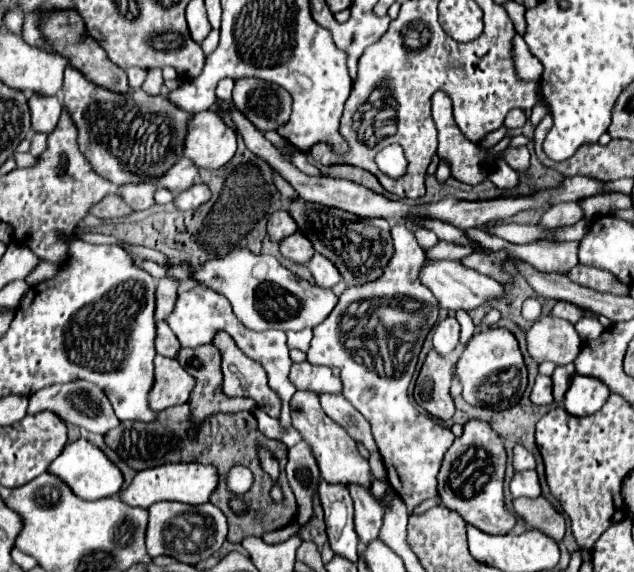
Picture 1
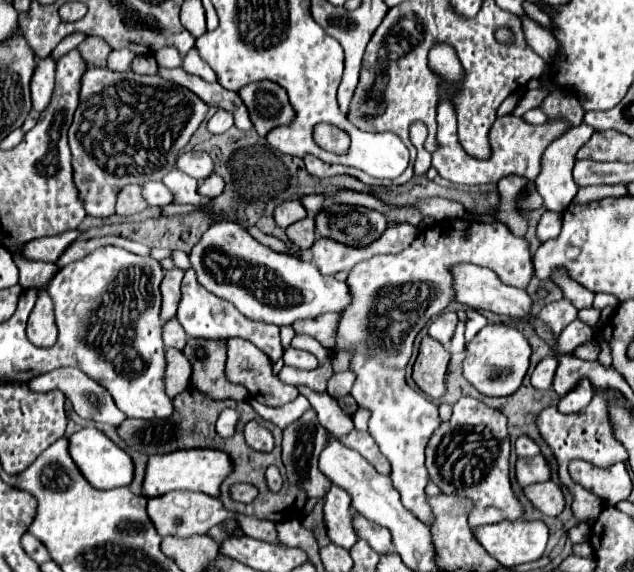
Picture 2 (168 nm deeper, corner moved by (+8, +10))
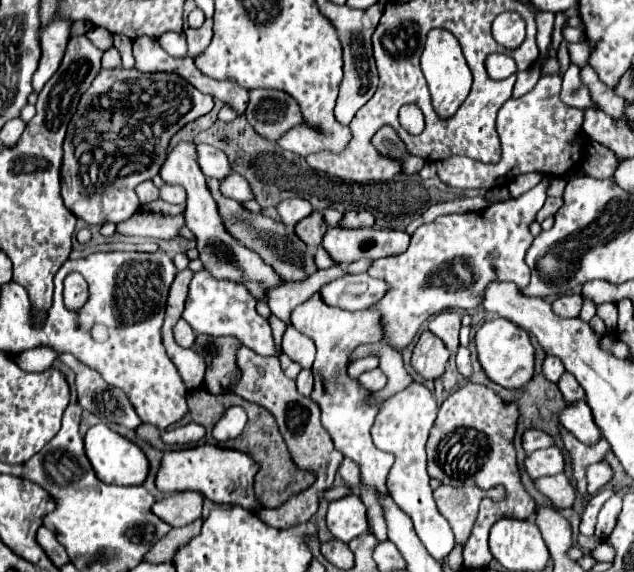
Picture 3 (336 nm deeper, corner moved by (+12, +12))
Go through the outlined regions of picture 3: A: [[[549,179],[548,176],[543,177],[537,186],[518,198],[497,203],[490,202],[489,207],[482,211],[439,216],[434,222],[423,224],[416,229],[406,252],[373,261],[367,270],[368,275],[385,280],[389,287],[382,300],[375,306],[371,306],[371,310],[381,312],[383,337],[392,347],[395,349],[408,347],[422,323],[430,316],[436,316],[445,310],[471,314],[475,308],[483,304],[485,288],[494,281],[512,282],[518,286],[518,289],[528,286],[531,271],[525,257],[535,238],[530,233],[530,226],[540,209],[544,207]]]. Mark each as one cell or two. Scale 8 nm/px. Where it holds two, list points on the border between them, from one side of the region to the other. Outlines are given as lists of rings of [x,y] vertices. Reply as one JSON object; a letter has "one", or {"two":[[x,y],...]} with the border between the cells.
{"A":"one"}

